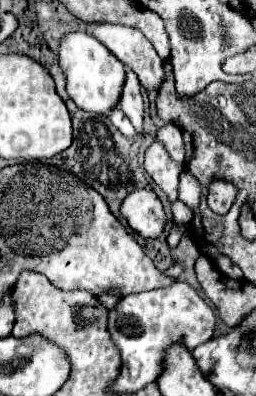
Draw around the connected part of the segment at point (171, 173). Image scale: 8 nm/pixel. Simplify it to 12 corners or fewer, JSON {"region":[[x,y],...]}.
{"region":[[162,143],[146,151],[144,167],[152,181],[178,199],[184,165],[170,159]]}

